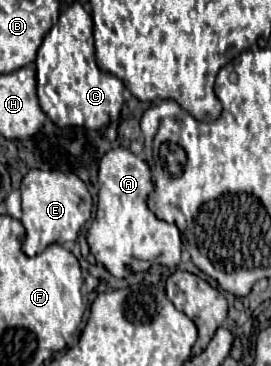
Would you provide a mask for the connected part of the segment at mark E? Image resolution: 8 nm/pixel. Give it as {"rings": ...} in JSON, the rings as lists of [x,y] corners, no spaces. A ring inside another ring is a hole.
{"rings":[[[31,169],[23,177],[21,187],[21,222],[25,225],[25,241],[23,251],[27,257],[39,255],[47,245],[51,243],[67,243],[75,241],[79,235],[79,229],[89,221],[91,209],[93,209],[93,197],[85,183],[73,175],[63,171],[41,171]]]}

